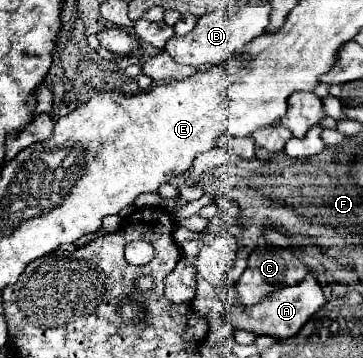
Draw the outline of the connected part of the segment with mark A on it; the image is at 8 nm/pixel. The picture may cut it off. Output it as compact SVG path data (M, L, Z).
M309 273L301 283L279 289L253 307L229 303L227 305L227 321L235 331L245 329L245 331L261 333L261 335L265 333L265 335L275 335L279 339L289 339L289 337L295 337L299 333L299 329L311 319L311 315L317 313L325 303L327 303L327 299L325 299L325 293L323 293L319 281Z

